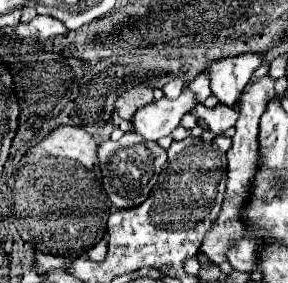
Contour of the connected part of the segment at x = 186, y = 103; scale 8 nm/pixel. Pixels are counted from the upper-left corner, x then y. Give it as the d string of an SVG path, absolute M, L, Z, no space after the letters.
M183 91L177 99L161 97L159 101L137 109L131 119L131 127L135 133L145 137L145 141L159 141L169 135L179 125L179 119L195 105L197 99L191 91Z

